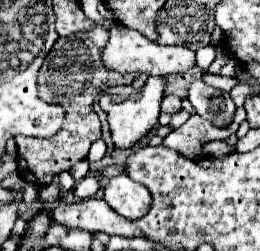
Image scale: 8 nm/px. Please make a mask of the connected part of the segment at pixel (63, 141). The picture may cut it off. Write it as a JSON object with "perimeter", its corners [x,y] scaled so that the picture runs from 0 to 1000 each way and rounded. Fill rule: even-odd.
{"perimeter":[[[392,104],[354,112],[354,127],[323,143],[262,143],[223,151],[169,255],[146,287],[146,382],[177,406],[215,406],[246,430],[246,494],[231,526],[192,550],[115,550],[115,542],[62,542],[69,582],[69,661],[77,709],[115,733],[192,733],[208,701],[246,677],[269,677],[277,653],[323,637],[354,566],[385,558],[385,478],[362,446],[362,390],[423,343],[477,343],[469,295],[408,279],[392,247],[392,191],[415,175],[415,127]]]}

